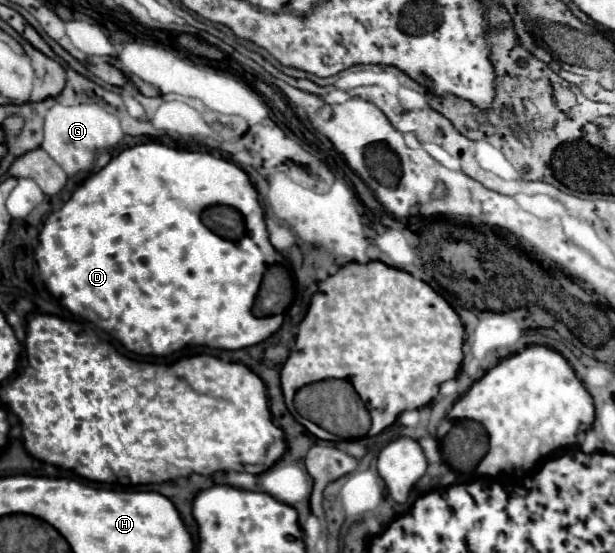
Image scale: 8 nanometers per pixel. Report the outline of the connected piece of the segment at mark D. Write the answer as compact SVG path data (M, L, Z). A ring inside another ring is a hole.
M151 140L139 146L133 146L133 148L127 148L123 150L119 156L115 156L103 170L99 170L97 174L93 174L85 181L83 181L75 192L71 196L71 200L57 212L49 214L45 224L43 224L43 230L39 234L39 246L35 250L35 262L39 266L39 272L41 278L46 287L49 288L49 292L69 312L73 312L75 316L79 318L85 318L85 320L91 320L88 324L92 324L92 329L96 329L96 335L98 335L98 326L107 330L111 336L113 336L113 330L115 330L115 338L131 352L135 354L141 354L141 356L171 356L179 350L183 350L185 346L209 346L209 348L221 348L221 350L239 350L239 348L247 348L247 346L253 346L253 344L259 344L263 342L267 336L271 336L273 332L277 332L277 328L281 326L283 322L283 316L269 316L269 318L255 318L251 308L253 308L253 298L259 290L259 284L261 284L261 278L263 278L263 272L267 266L279 262L281 256L275 252L275 248L271 246L269 238L267 238L267 227L265 223L264 210L261 210L259 206L259 200L257 200L257 192L253 188L253 184L249 182L247 174L227 162L227 160L221 160L221 158L215 158L211 154L201 154L199 151L186 151L181 149L169 148L160 142ZM215 204L222 204L237 208L243 218L245 218L245 228L247 228L247 238L239 240L237 244L235 242L227 242L227 240L221 240L219 236L215 236L203 222L201 222L201 212L209 206Z

